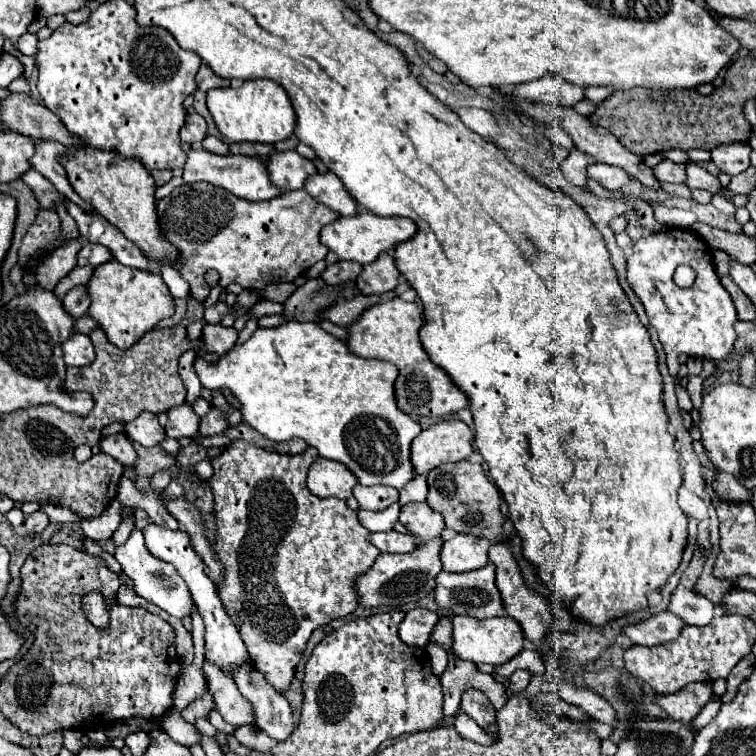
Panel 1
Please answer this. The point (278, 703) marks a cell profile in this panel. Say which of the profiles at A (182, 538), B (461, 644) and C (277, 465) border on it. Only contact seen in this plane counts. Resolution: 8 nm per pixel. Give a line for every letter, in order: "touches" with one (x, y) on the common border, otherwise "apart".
A: touches (240, 667)
B: apart
C: touches (266, 679)

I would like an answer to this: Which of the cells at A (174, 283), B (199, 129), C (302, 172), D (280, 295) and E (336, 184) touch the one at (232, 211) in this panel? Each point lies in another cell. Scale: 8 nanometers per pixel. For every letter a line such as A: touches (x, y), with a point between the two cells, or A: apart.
A: touches (183, 279)
B: apart
C: touches (292, 189)
D: touches (275, 282)
E: touches (320, 201)

